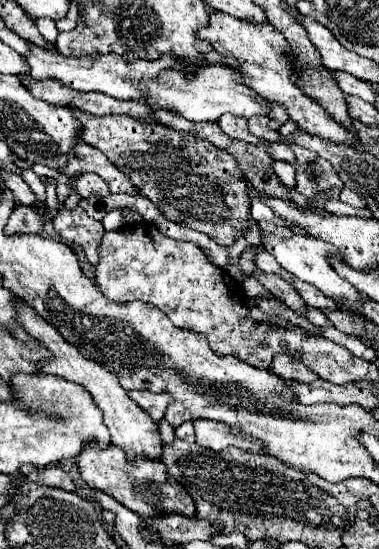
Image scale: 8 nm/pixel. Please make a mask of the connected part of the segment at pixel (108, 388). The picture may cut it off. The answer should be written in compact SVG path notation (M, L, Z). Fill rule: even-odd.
M18 301L18 313L20 313L18 319L20 319L22 327L32 337L44 341L44 345L54 353L54 359L52 361L42 361L40 369L44 373L62 377L62 379L66 379L70 383L82 385L92 395L92 399L98 405L98 409L104 413L104 423L106 423L106 427L112 433L112 443L122 447L130 459L134 455L160 459L160 455L162 455L162 441L160 441L158 425L136 403L132 403L128 393L120 387L118 379L104 365L92 363L90 359L84 359L84 355L80 355L80 351L76 351L76 347L68 345L68 341L64 341L64 337L50 323L46 323L40 315L36 315L36 311L30 305L26 305L24 301Z

